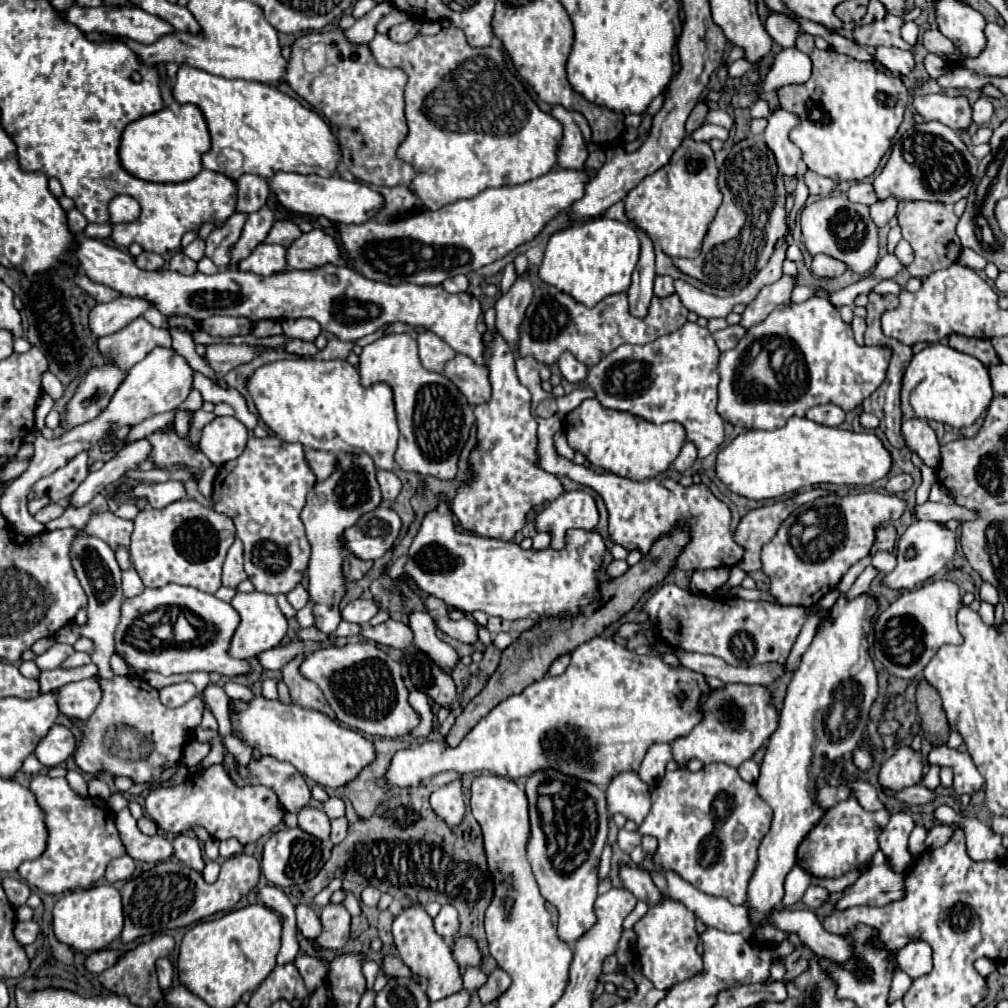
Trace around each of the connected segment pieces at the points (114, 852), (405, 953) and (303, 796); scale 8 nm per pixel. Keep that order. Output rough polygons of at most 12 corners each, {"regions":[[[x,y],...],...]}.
{"regions":[[[33,776],[49,840],[19,874],[45,894],[89,888],[125,854],[115,812]],[[421,902],[393,918],[401,960],[437,1002],[463,988]],[[227,750],[233,784],[267,786],[287,812],[309,806],[303,774],[273,756],[241,762]]]}

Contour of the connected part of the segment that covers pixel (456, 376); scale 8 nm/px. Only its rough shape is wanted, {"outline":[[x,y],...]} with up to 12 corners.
{"outline":[[457,354],[443,374],[471,406],[489,402],[489,368]]}

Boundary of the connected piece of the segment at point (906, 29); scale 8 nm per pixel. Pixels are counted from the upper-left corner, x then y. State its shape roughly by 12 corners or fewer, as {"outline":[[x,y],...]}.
{"outline":[[915,22],[901,26],[905,42],[915,44],[919,28]]}

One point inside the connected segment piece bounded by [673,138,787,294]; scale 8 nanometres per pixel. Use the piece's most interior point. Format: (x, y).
(741, 239)

